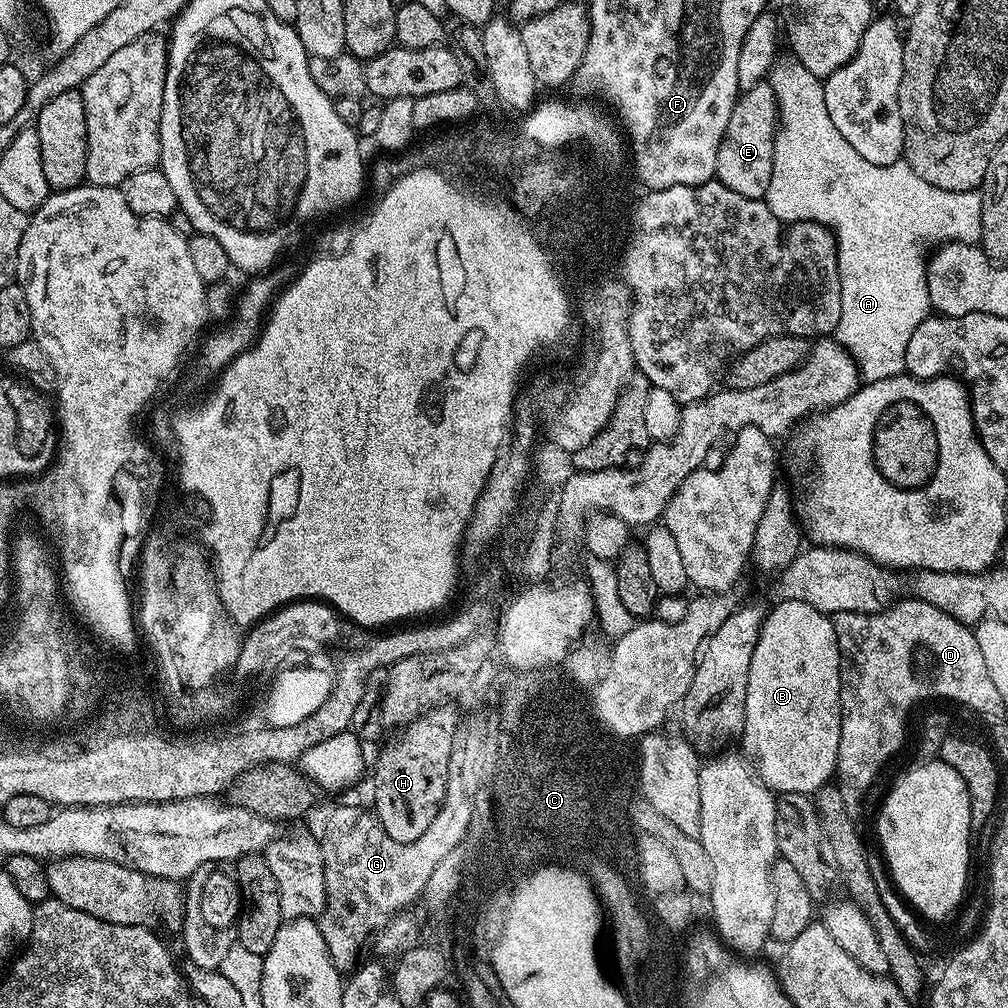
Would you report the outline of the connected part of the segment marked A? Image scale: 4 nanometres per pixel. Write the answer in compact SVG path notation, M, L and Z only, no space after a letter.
M789 62L789 64L777 63L766 79L774 90L776 106L780 111L780 118L776 125L776 141L774 142L774 166L770 174L770 186L766 197L768 208L777 216L781 225L823 224L836 237L836 266L840 275L842 314L834 333L835 339L853 357L859 368L859 375L865 381L873 382L882 378L901 375L904 372L906 342L910 342L910 334L914 334L914 330L918 330L920 323L930 315L926 260L925 257L920 257L920 247L923 244L939 246L949 242L979 245L980 235L982 234L980 193L976 190L951 192L950 190L942 190L938 186L930 186L930 182L926 182L922 178L918 178L918 174L914 174L914 170L907 162L891 164L885 168L879 168L870 162L866 162L866 158L862 158L862 154L858 154L858 150L854 150L854 146L850 146L850 142L846 142L846 138L842 138L842 134L838 134L838 126L834 126L834 122L830 122L830 114L826 111L826 98L824 97L824 86L821 77L810 74L801 64L795 62Z

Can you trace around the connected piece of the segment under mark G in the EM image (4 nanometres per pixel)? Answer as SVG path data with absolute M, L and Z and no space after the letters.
M461 747L454 748L455 756L451 756L452 764L448 768L447 803L438 810L438 814L426 826L426 830L414 842L394 842L390 834L382 826L375 811L359 808L356 804L344 804L336 808L328 816L324 824L322 847L324 849L324 877L326 878L326 906L324 913L318 918L322 938L326 938L326 946L330 950L330 958L341 974L348 974L357 967L361 959L360 947L366 945L375 937L389 920L414 900L421 899L425 891L430 874L435 866L454 846L458 846L465 839L468 832L468 823L472 820L472 812L468 803L477 799L476 772L473 772L471 760L460 760Z

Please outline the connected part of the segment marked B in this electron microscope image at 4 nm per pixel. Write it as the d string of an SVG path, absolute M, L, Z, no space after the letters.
M781 600L760 625L760 637L752 651L750 678L746 686L746 714L742 741L756 759L759 779L773 793L815 794L836 776L840 737L840 674L842 657L831 619L806 606L806 602Z

